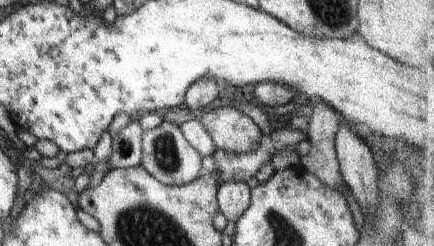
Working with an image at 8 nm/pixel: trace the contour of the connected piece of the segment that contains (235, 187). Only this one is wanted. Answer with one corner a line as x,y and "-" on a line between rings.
225,180
219,184
217,191
218,211
221,212
227,220
237,222
241,215
247,210
251,198
251,186
246,180
231,182

